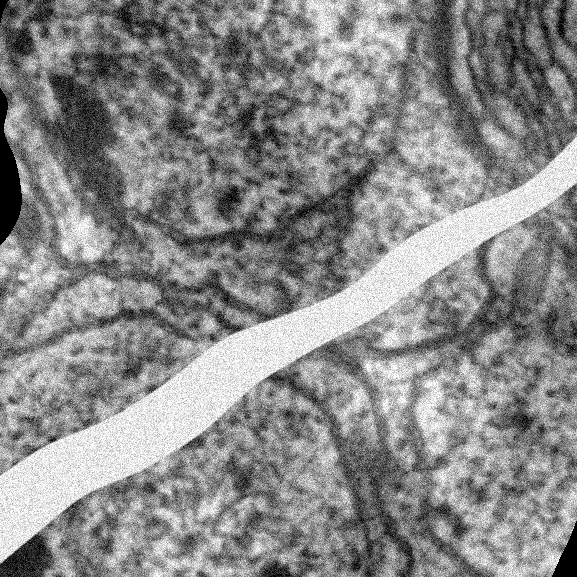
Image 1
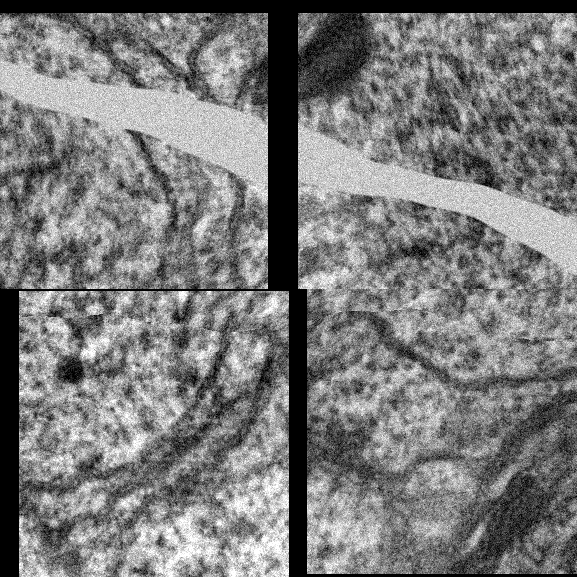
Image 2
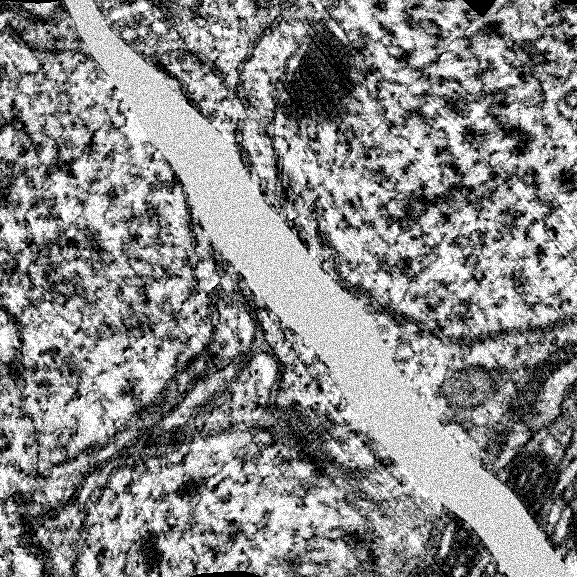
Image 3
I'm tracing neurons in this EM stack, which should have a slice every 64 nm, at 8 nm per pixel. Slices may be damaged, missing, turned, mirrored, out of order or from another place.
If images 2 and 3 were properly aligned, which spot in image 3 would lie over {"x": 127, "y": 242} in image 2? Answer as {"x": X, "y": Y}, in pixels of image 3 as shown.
{"x": 145, "y": 228}

